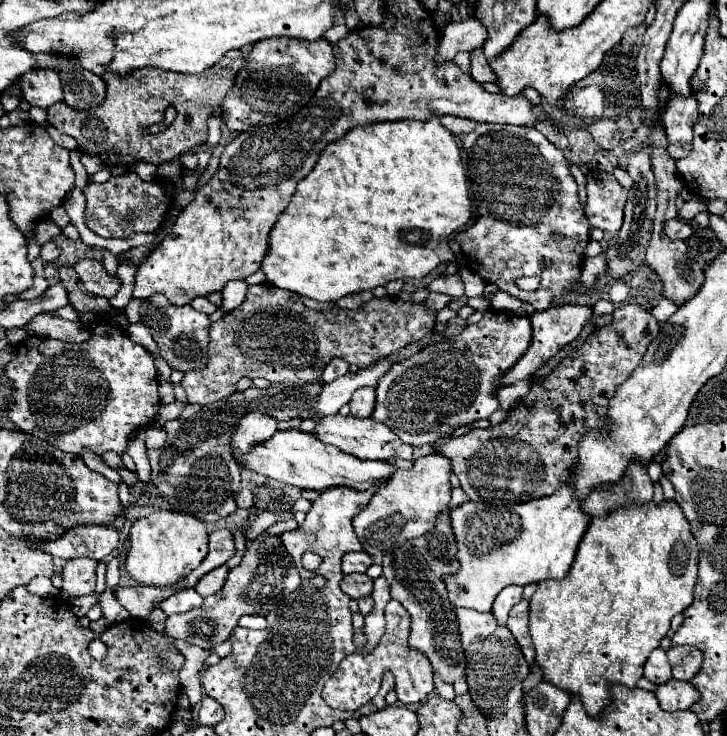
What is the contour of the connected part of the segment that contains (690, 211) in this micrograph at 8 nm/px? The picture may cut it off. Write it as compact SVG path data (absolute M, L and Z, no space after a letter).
M694 196L692 200L688 200L688 202L682 204L682 208L680 208L680 218L690 220L690 218L694 218L698 212L702 212L702 210L706 210L706 200L700 200L698 196Z

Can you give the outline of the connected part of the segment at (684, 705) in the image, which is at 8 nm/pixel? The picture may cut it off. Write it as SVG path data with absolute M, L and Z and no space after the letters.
M670 680L666 684L660 684L656 690L658 702L666 712L676 712L676 710L688 710L694 702L700 700L700 692L692 688L690 682L678 682Z

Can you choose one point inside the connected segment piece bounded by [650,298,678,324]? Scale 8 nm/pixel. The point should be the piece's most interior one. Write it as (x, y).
(662, 310)

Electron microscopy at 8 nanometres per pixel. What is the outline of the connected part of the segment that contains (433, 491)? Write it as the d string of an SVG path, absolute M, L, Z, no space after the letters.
M430 454L418 458L410 470L396 470L390 480L376 490L368 506L354 516L354 532L362 544L362 550L368 554L386 552L390 544L400 540L414 540L434 528L438 514L448 510L450 502L450 478L452 466L450 460L442 454Z

